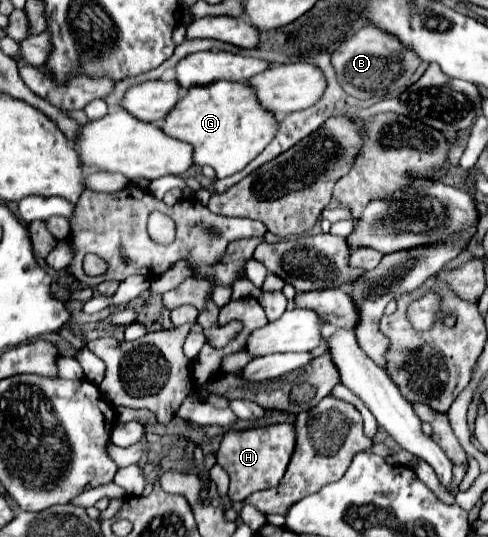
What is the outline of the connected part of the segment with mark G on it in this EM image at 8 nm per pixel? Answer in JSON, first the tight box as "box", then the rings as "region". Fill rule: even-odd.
{"box":[162,80,278,178],"region":[[[220,80],[190,88],[166,116],[162,130],[194,146],[194,164],[208,164],[216,170],[216,178],[228,178],[240,172],[268,146],[268,142],[272,142],[278,126],[276,116],[256,102],[256,92],[252,92],[248,84]]]}

